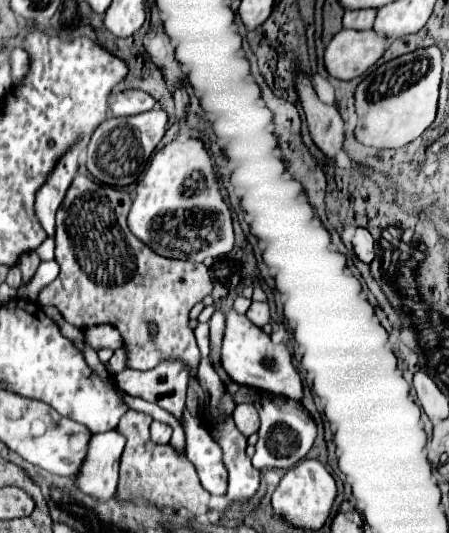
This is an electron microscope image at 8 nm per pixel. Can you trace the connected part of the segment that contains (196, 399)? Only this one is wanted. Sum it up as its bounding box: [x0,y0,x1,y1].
[38,173,212,415]

